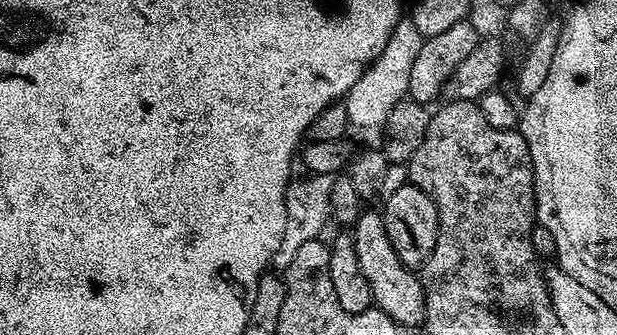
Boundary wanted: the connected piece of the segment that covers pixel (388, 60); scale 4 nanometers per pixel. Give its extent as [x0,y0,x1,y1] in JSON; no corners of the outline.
[343,18,423,129]

